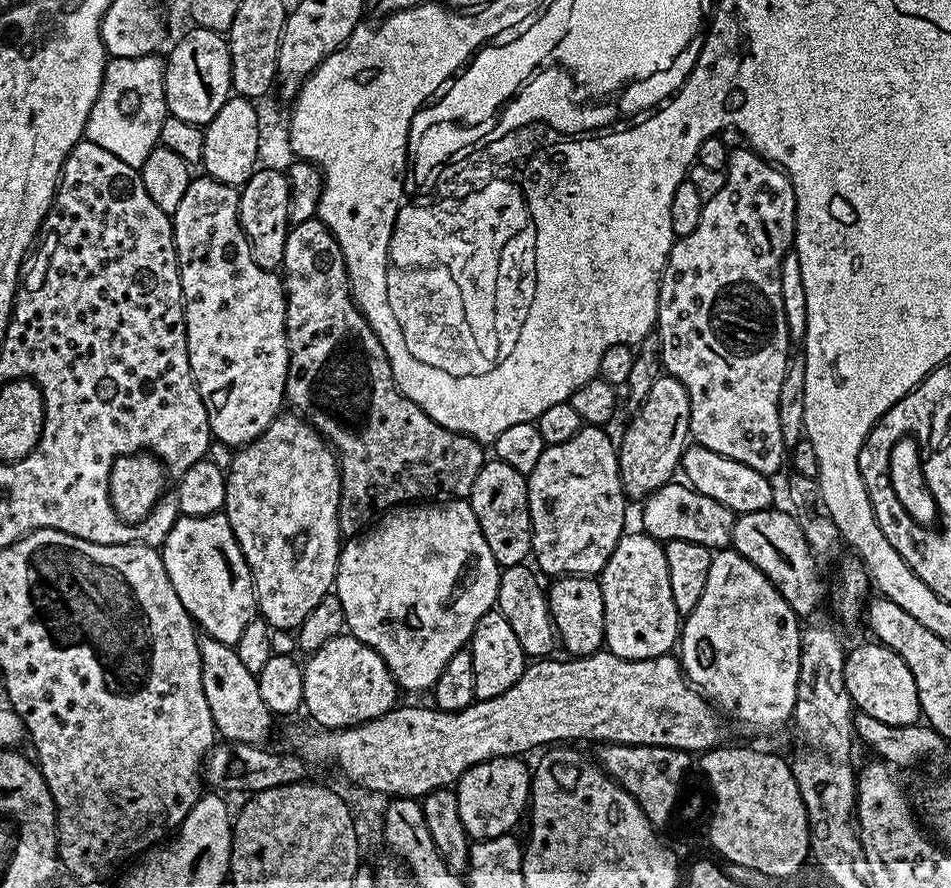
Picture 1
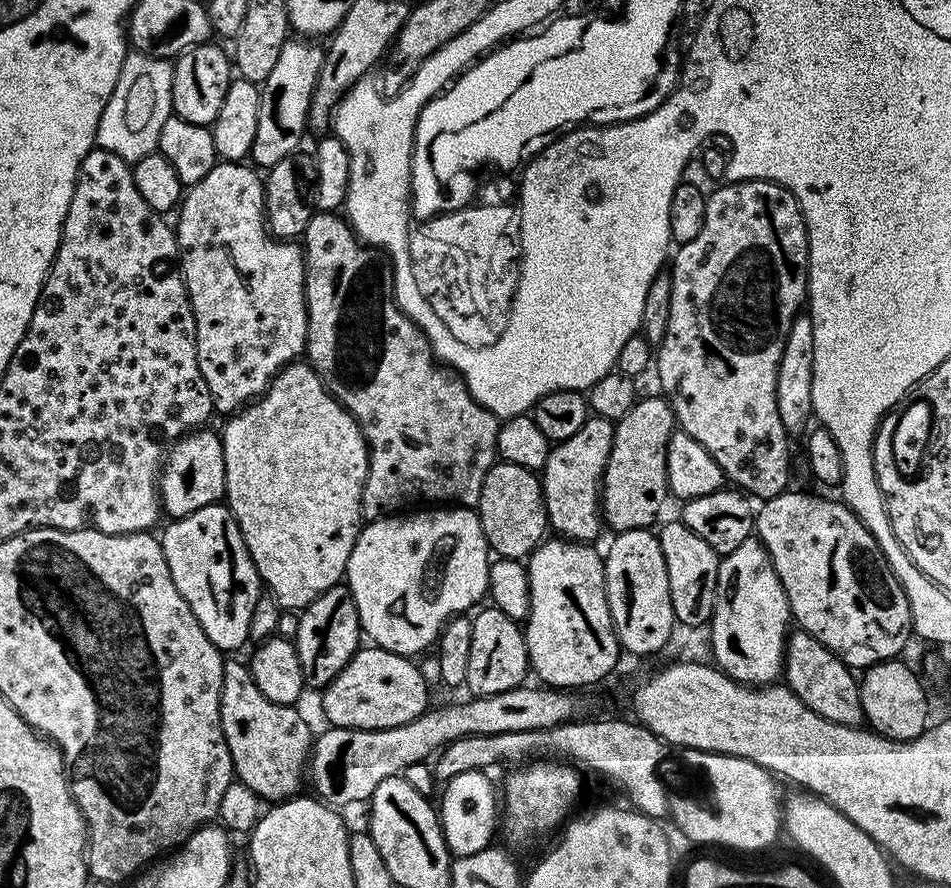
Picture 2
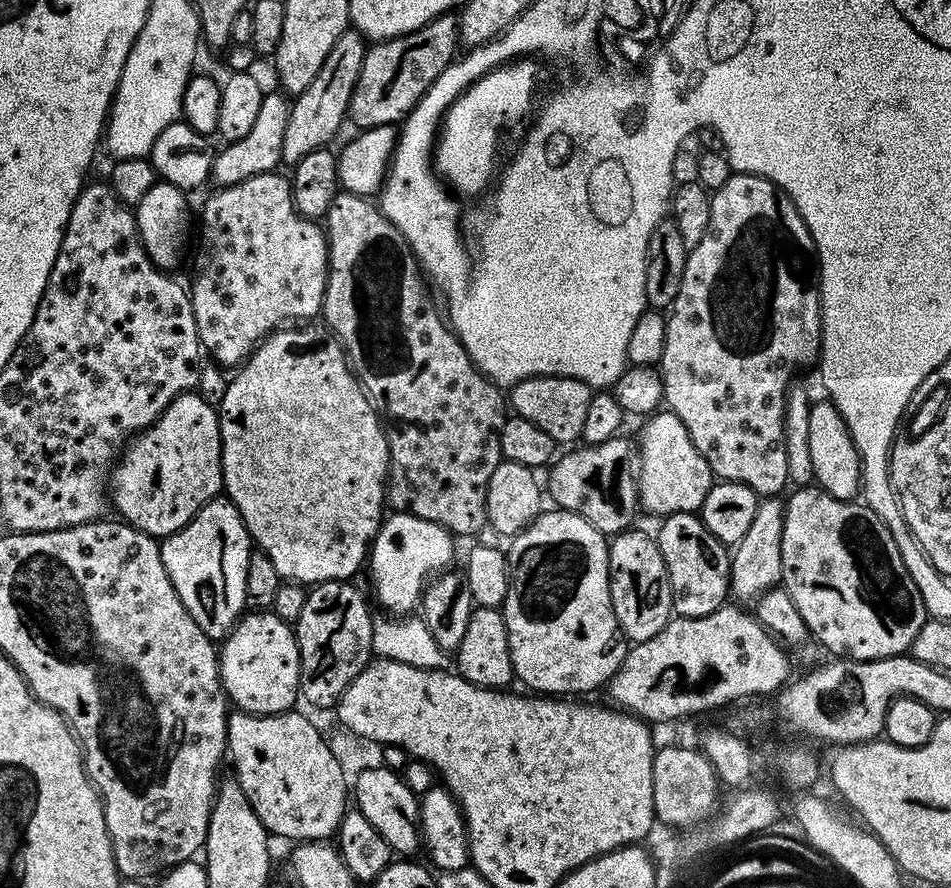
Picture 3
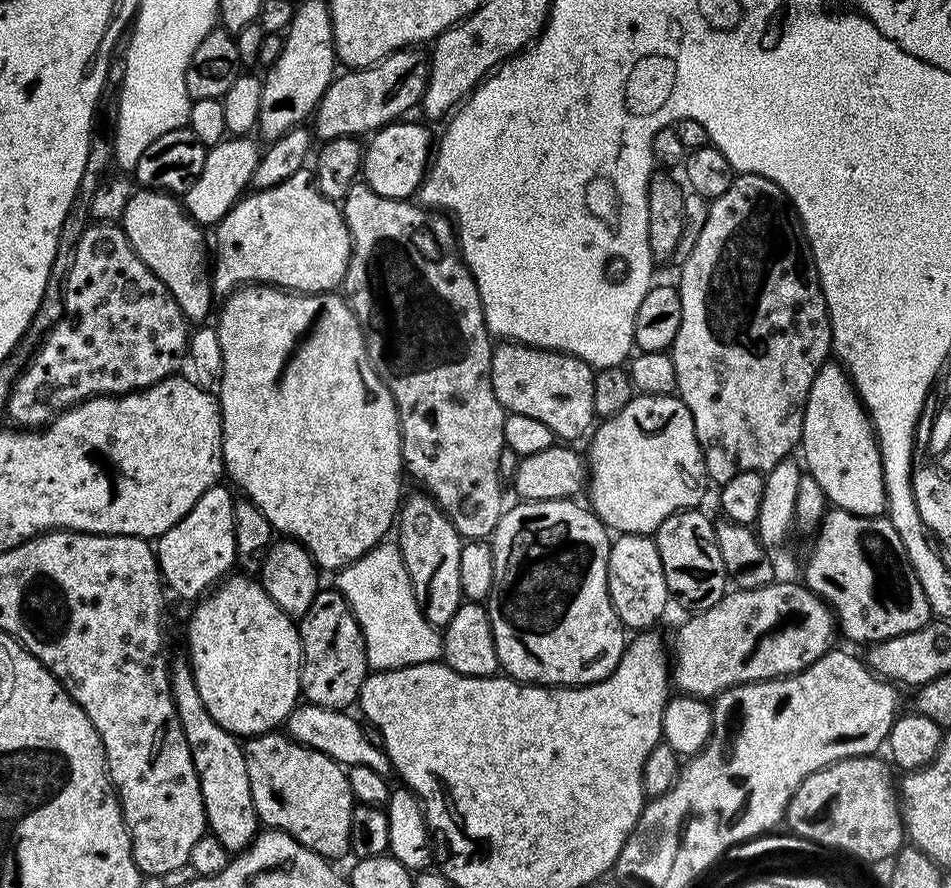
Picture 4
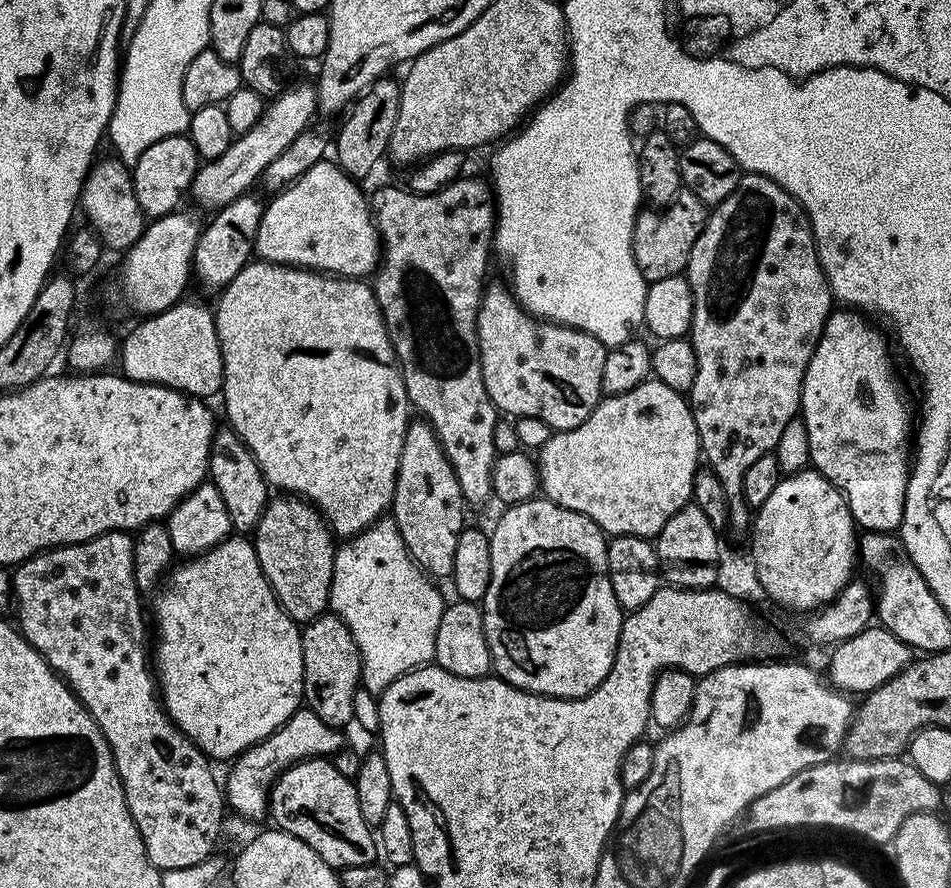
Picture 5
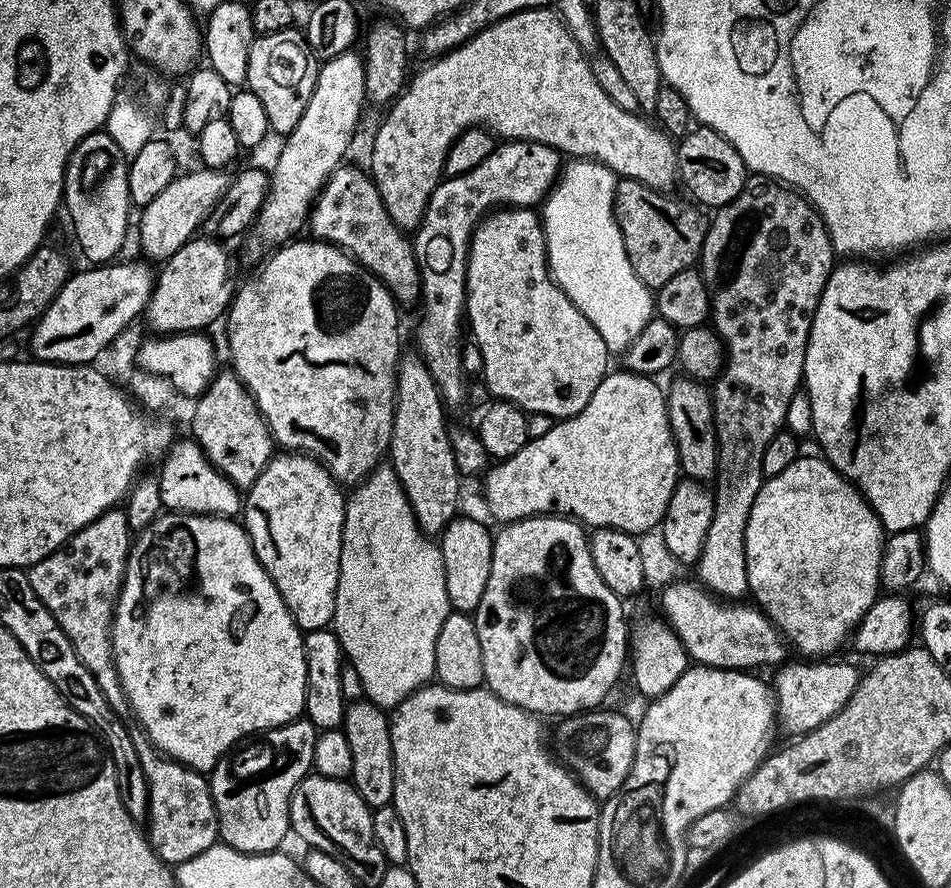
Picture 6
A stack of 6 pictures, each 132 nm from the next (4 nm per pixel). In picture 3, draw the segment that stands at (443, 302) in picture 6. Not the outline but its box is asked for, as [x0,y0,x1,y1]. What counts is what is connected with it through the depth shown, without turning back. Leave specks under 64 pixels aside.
[322,191,506,538]

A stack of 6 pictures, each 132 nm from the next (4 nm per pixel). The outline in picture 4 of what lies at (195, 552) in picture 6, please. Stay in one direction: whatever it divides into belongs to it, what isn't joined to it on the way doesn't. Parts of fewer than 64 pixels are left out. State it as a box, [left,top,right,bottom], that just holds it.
[186,574,302,738]

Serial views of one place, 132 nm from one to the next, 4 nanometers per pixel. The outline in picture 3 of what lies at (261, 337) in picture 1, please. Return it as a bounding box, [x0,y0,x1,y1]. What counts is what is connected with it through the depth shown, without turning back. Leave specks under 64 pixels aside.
[190,171,328,366]

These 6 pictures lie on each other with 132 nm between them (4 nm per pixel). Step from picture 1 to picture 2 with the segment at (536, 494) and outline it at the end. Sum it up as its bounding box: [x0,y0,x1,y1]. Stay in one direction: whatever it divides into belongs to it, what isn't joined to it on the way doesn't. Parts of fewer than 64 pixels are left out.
[542,415,616,542]

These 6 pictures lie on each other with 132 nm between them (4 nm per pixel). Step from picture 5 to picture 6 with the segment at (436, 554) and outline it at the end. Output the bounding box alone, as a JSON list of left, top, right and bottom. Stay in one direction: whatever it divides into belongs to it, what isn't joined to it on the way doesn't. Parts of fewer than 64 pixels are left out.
[386,351,462,534]

